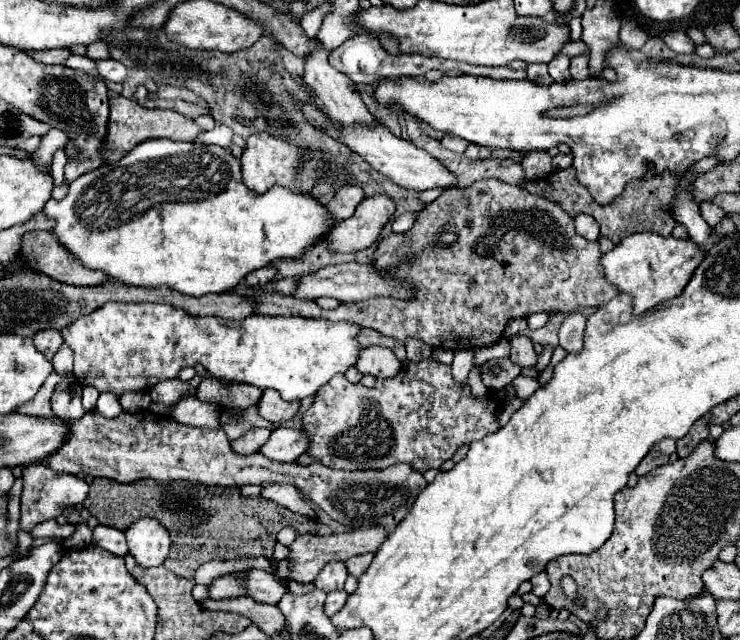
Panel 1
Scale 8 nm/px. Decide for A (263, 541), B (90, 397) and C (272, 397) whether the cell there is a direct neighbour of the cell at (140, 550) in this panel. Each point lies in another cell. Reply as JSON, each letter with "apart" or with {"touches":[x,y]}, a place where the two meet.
{"A":{"touches":[159,525]},"B":"apart","C":"apart"}

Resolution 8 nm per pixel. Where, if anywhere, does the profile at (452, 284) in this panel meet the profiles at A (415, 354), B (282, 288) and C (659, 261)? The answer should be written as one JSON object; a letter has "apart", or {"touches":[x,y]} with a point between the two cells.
{"A":{"touches":[420,340]},"B":{"touches":[281,296]},"C":{"touches":[606,277]}}

